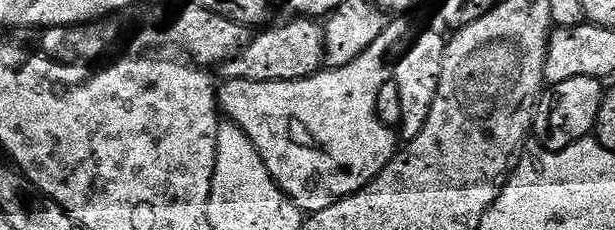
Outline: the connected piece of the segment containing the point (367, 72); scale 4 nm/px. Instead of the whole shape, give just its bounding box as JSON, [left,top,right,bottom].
[217,18,417,214]

